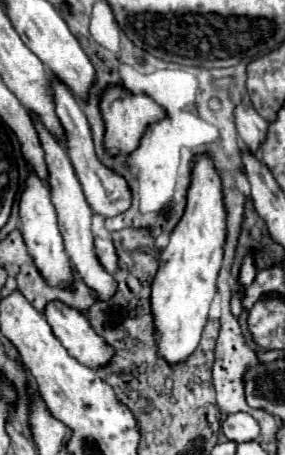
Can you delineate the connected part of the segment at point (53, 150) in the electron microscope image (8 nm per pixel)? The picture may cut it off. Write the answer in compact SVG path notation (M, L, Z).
M34 118L36 122L36 130L40 134L40 140L42 140L42 148L44 148L44 154L46 154L46 164L48 164L48 176L50 176L50 192L52 192L52 202L54 202L54 208L56 208L56 214L58 214L58 226L60 226L60 232L64 236L64 244L66 244L66 254L70 256L72 260L72 266L76 270L76 274L82 278L82 282L94 292L94 296L98 300L110 300L116 290L118 290L118 284L116 284L116 278L112 274L108 274L98 256L96 256L96 250L94 250L94 236L92 236L92 230L90 230L90 224L92 224L92 218L94 218L94 212L90 208L90 204L86 202L84 198L84 192L82 192L82 186L74 174L74 168L70 164L70 158L66 154L66 150L62 146L58 146L58 142L54 142L54 136L38 122L38 118Z

